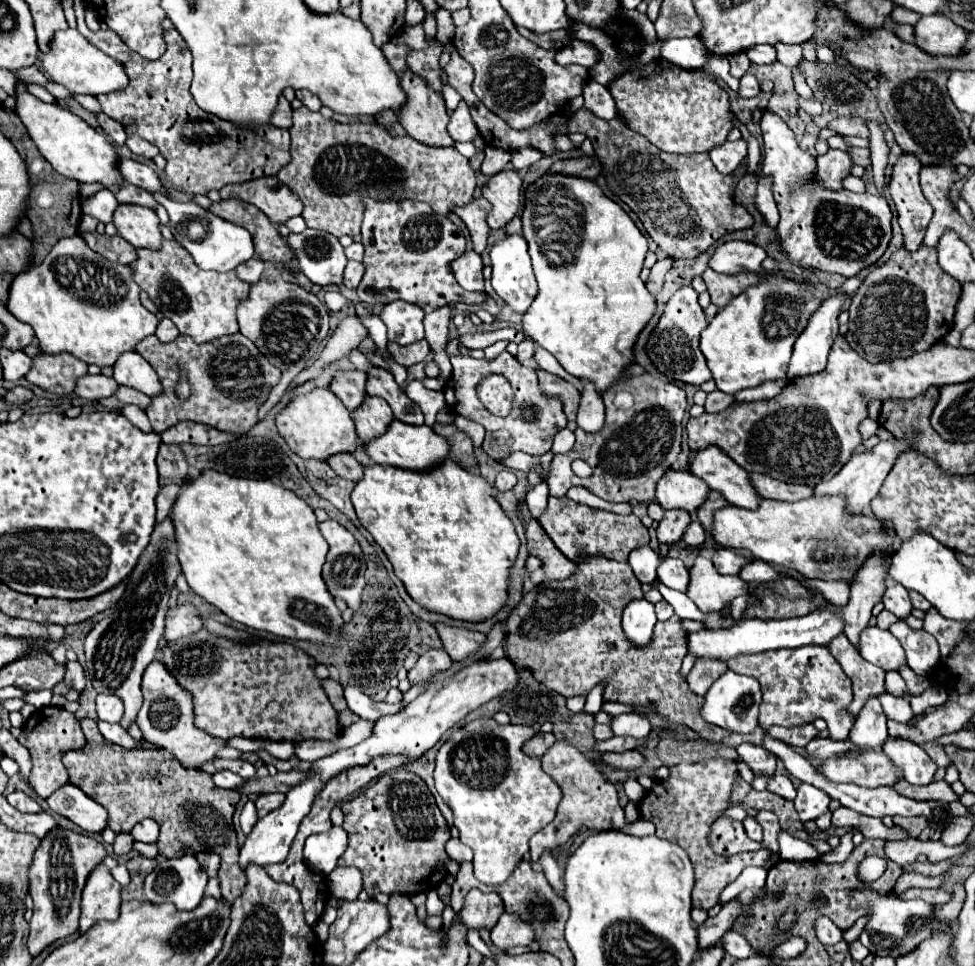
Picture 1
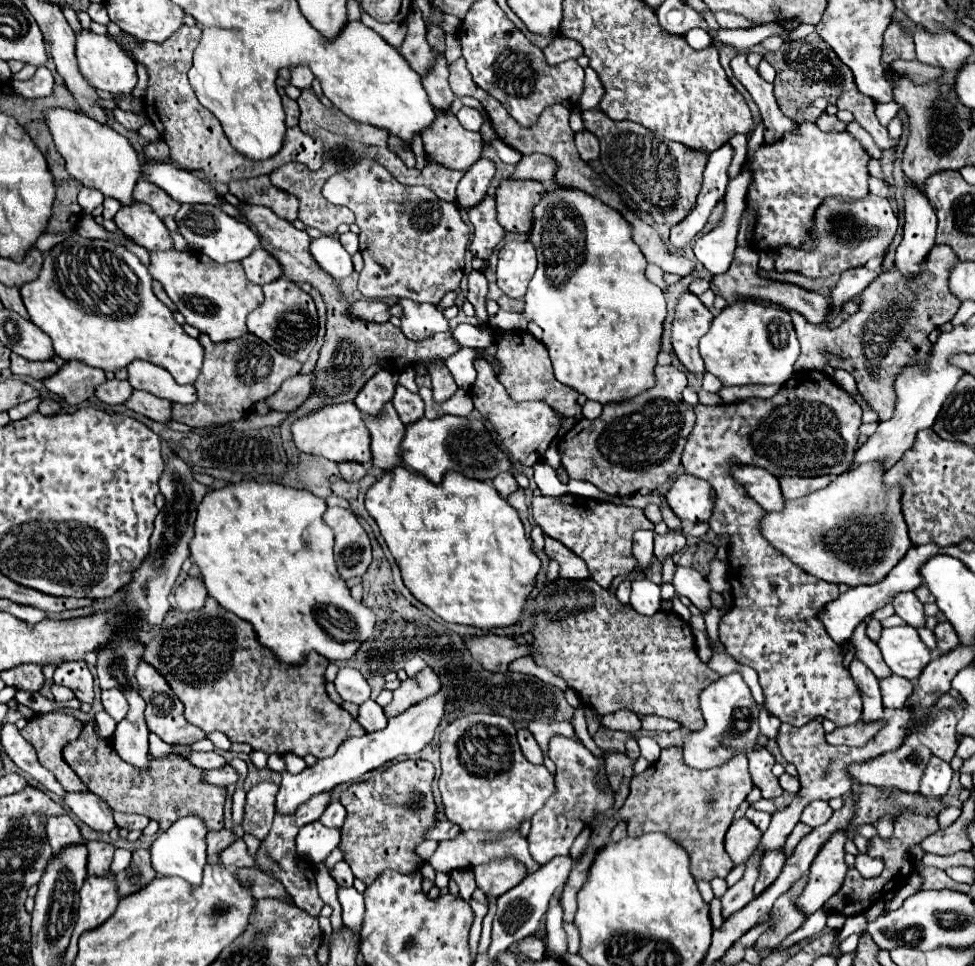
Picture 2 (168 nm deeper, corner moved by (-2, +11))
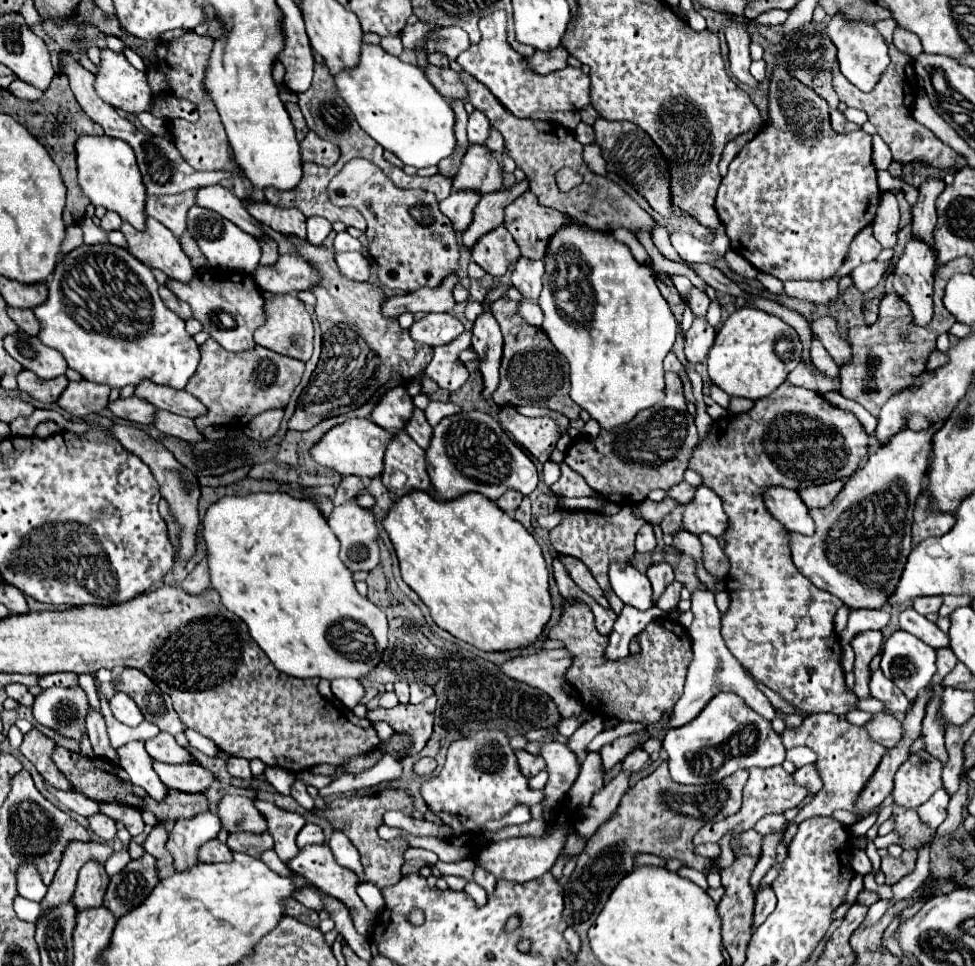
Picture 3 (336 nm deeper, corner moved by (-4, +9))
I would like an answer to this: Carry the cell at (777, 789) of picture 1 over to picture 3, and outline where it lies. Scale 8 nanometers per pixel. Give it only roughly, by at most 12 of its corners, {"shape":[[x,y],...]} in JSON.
{"shape":[[813,764],[791,774],[793,782],[811,794],[821,790],[821,778]]}

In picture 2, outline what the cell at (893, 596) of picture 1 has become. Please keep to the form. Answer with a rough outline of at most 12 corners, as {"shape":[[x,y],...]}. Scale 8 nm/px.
{"shape":[[913,592],[893,598],[893,608],[913,628],[925,626],[923,604]]}

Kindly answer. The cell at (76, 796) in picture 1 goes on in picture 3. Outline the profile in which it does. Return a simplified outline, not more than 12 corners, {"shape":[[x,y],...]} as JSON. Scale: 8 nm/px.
{"shape":[[105,814],[87,818],[89,828],[101,838],[115,836],[115,820]]}

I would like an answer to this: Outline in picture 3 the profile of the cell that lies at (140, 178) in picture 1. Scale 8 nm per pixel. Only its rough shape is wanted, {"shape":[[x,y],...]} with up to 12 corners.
{"shape":[[203,186],[195,204],[205,206],[259,238],[263,232],[243,202],[225,186]]}

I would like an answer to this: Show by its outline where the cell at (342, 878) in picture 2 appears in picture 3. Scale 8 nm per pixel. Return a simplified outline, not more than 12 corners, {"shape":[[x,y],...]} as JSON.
{"shape":[[309,846],[289,862],[293,872],[351,908],[357,932],[369,936],[375,916],[327,846]]}

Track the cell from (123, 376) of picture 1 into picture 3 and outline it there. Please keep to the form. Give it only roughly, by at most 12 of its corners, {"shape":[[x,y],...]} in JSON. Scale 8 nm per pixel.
{"shape":[[151,380],[135,386],[135,396],[189,418],[205,406],[189,392]]}

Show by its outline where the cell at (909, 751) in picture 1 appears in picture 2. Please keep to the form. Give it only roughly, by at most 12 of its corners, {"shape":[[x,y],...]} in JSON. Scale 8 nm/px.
{"shape":[[933,756],[921,778],[919,794],[947,796],[951,766]]}

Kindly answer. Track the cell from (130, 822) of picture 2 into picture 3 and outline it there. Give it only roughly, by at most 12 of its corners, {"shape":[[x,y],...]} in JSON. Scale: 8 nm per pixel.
{"shape":[[101,804],[99,812],[125,824],[135,838],[145,824],[137,808]]}

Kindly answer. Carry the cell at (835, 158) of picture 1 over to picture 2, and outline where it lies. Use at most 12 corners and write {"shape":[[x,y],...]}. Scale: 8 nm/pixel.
{"shape":[[801,122],[749,158],[751,248],[813,250],[823,198],[869,194],[849,132]]}

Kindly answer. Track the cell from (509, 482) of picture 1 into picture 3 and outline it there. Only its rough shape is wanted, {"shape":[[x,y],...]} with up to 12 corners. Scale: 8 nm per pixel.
{"shape":[[509,488],[497,506],[511,512],[521,504],[521,492]]}

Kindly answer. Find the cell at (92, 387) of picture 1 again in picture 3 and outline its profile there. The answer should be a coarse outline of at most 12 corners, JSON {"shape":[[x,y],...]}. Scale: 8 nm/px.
{"shape":[[131,396],[107,406],[115,416],[151,424],[153,404]]}

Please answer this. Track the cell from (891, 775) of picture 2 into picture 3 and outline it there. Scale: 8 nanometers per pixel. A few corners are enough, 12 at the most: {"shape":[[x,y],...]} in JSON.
{"shape":[[913,752],[895,774],[893,800],[917,808],[941,788],[943,764]]}

